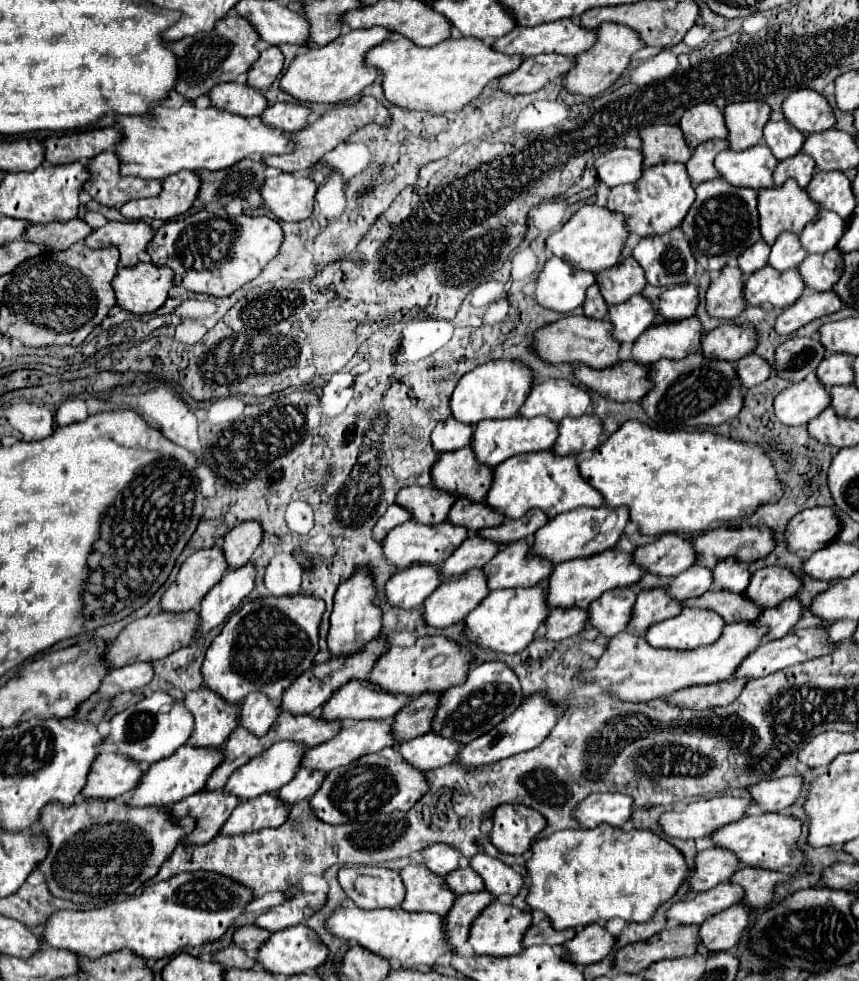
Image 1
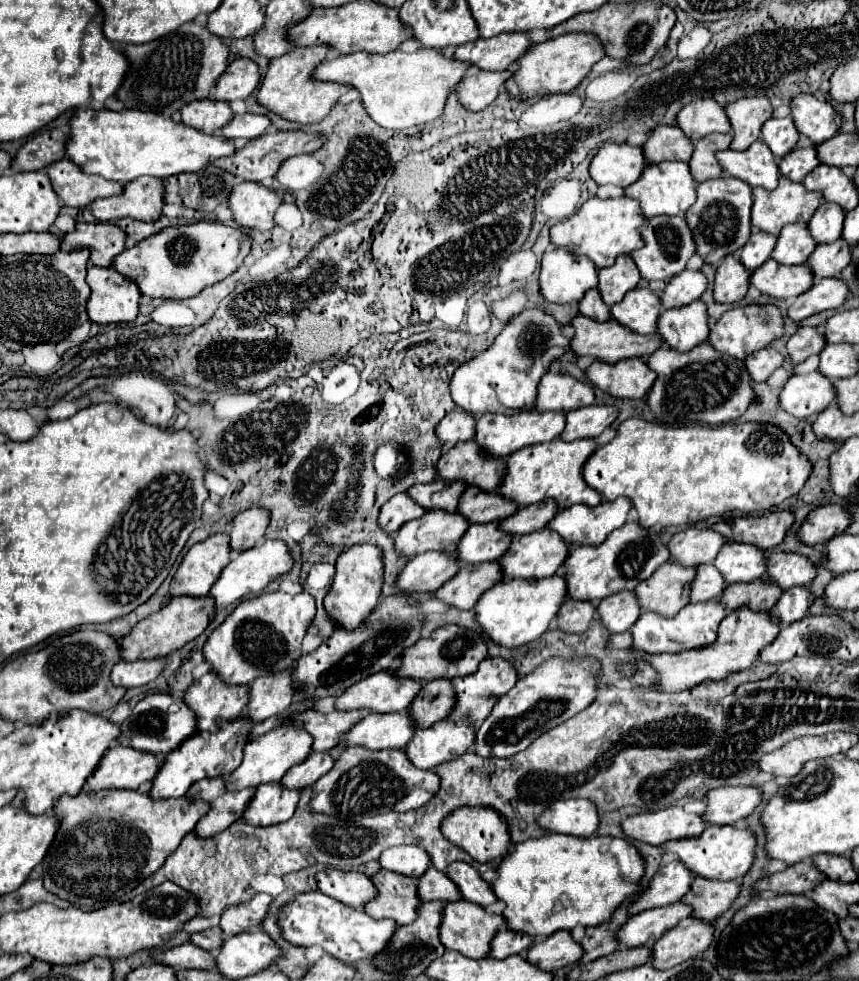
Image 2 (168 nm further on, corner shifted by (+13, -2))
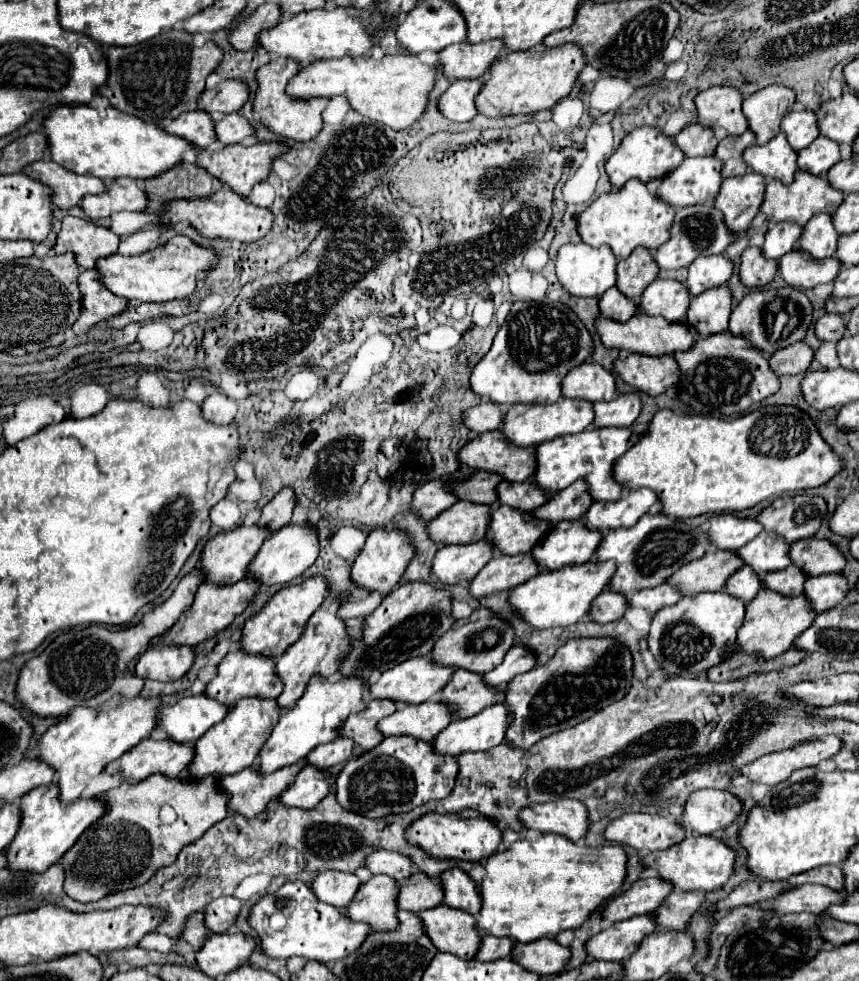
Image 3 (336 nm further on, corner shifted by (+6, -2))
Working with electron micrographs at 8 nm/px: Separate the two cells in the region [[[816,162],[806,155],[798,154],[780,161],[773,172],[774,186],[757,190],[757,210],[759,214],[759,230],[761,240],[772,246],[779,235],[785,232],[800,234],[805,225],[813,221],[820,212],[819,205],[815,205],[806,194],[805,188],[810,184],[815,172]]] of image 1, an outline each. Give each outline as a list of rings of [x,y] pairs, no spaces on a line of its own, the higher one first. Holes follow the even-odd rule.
[[[799,152],[776,165],[773,172],[774,186],[783,185],[787,180],[795,180],[800,188],[806,188],[810,184],[815,167],[816,162],[812,157]]]
[[[787,180],[783,185],[764,188],[757,190],[757,192],[761,240],[767,243],[768,246],[772,246],[781,233],[800,234],[805,225],[813,221],[821,210],[819,205],[815,205],[810,200],[805,188],[800,188],[795,180]]]

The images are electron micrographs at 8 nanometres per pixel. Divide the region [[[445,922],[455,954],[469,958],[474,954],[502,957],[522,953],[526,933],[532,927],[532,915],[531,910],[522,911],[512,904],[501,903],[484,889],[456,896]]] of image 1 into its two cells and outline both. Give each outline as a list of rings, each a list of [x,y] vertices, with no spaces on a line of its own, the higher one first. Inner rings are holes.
[[[485,889],[456,896],[454,905],[445,915],[449,944],[453,946],[455,954],[473,957],[474,948],[471,948],[469,942],[470,927],[478,915],[481,915],[495,900],[496,896],[491,896]]]
[[[495,900],[485,911],[478,915],[470,927],[469,942],[477,955],[502,957],[522,953],[526,933],[532,927],[530,911],[522,911],[514,905]]]

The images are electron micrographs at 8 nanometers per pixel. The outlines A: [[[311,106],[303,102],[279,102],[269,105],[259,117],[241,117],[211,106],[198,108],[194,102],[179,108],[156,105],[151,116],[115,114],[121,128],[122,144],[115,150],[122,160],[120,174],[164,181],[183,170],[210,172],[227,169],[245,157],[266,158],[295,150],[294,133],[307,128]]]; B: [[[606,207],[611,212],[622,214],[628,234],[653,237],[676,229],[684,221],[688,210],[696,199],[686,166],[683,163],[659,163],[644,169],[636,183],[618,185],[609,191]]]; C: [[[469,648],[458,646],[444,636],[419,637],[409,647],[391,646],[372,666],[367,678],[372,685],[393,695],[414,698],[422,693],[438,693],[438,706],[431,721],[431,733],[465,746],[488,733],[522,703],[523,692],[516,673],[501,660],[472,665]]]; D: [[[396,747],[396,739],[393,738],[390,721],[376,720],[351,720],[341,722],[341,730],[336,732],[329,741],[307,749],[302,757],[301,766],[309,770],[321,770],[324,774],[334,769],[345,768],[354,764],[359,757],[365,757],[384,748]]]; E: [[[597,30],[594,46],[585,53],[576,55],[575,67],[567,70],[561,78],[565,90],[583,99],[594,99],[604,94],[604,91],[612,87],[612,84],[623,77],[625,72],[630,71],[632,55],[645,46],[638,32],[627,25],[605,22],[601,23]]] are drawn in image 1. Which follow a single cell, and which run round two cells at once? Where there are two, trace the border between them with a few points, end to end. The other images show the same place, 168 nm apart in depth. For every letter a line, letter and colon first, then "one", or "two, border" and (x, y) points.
A: two, border (258, 118), (265, 124), (285, 129), (292, 134)
B: one
C: two, border (472, 665), (463, 683), (448, 688), (440, 694)
D: one
E: one

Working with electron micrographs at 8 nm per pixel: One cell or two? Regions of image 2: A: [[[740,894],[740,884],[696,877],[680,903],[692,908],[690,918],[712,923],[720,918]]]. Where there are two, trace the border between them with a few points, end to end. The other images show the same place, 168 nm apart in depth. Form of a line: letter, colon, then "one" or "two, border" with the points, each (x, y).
A: one

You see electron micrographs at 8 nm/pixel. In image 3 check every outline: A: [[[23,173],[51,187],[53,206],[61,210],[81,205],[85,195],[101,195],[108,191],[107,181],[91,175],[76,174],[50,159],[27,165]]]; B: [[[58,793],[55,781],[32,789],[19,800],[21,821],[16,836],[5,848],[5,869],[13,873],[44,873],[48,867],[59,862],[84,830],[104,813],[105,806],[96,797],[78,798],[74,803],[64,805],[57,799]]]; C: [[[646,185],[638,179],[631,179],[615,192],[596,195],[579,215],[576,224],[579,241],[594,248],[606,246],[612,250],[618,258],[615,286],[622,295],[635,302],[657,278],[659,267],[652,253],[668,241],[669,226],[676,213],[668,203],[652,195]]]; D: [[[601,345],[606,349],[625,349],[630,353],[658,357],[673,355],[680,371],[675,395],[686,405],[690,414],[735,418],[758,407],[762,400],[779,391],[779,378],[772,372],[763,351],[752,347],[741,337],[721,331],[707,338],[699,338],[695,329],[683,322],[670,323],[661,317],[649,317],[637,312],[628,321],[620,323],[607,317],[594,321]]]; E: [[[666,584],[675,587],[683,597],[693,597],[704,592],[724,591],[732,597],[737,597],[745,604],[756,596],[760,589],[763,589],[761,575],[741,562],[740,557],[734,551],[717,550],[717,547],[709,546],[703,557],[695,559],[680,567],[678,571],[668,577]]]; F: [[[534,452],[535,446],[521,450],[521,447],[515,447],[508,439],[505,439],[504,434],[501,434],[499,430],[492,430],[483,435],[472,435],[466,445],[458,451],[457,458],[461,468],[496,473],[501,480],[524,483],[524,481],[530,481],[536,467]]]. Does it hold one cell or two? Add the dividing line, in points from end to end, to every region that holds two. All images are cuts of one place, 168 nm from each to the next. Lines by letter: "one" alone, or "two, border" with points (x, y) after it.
A: one
B: one
C: two, border (651, 253), (644, 246), (638, 246), (628, 256), (618, 260)
D: two, border (698, 337), (685, 350), (676, 351), (672, 354)
E: two, border (744, 565), (740, 566), (725, 580), (723, 589)
F: one

